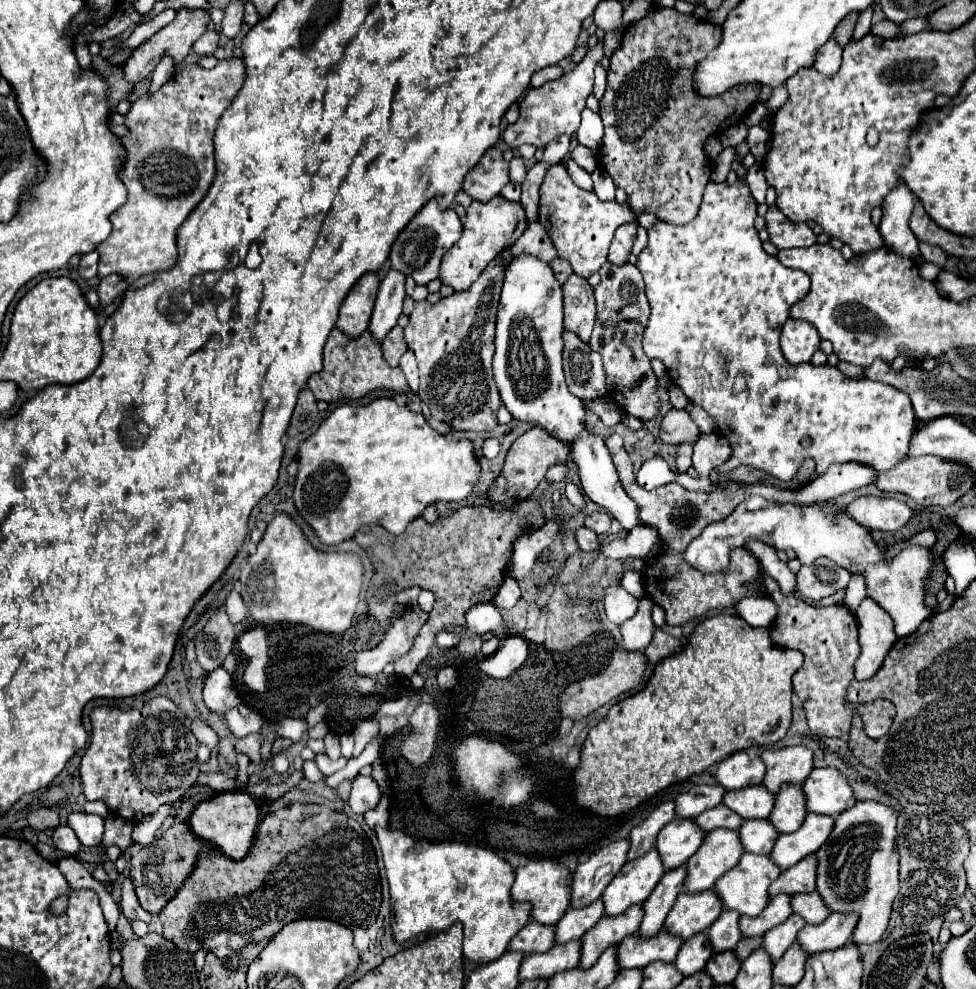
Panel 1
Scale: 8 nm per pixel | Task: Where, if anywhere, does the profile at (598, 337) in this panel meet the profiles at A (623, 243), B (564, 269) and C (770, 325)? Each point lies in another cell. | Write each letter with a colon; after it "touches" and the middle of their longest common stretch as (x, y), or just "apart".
A: touches (617, 263)
B: apart
C: touches (649, 311)

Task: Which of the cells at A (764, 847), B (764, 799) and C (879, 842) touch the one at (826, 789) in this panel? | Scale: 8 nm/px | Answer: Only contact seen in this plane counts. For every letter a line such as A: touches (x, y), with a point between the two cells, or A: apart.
A: apart
B: apart
C: touches (845, 809)

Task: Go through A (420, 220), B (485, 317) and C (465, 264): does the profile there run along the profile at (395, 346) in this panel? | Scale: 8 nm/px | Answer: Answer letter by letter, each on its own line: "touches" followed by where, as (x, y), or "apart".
A: apart
B: touches (405, 339)
C: apart

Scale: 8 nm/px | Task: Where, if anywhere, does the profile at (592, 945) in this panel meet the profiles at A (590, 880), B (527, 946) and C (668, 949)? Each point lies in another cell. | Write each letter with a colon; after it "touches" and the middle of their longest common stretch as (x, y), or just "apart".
A: apart
B: apart
C: touches (625, 938)

